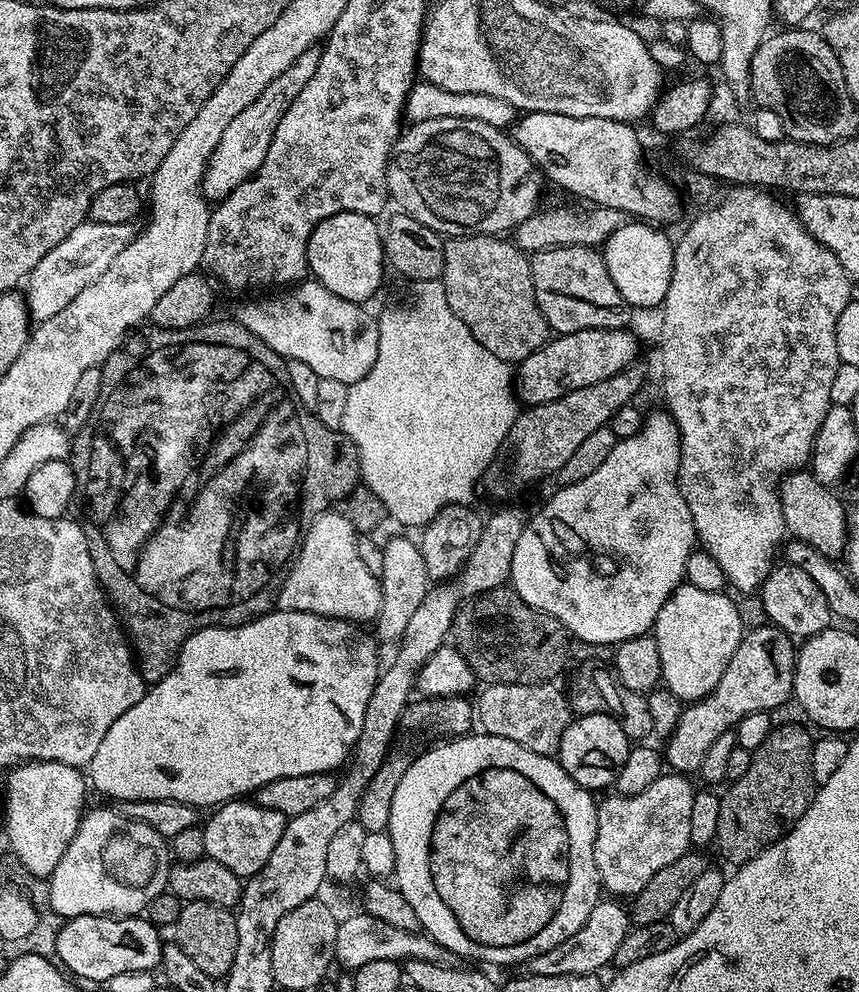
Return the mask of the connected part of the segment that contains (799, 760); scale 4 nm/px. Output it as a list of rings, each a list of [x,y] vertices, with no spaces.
[[[782,724],[773,727],[762,746],[752,753],[750,766],[742,778],[731,781],[728,789],[720,796],[718,822],[721,829],[737,828],[744,832],[747,828],[760,828],[752,840],[736,840],[732,832],[725,831],[724,856],[739,866],[750,862],[762,850],[778,842],[806,814],[813,796],[816,795],[818,781],[812,773],[812,752],[814,738],[807,727],[801,724]]]

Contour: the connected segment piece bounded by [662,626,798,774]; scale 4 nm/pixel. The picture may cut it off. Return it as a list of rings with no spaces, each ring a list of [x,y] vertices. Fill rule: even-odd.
[[[775,626],[763,627],[753,632],[752,629],[745,631],[738,642],[738,650],[734,650],[734,658],[726,662],[726,670],[722,670],[722,678],[718,678],[718,686],[714,686],[707,699],[689,703],[682,718],[678,718],[678,726],[666,738],[668,749],[662,752],[667,767],[673,773],[699,773],[702,758],[706,758],[706,750],[714,746],[714,738],[718,738],[718,734],[733,731],[746,714],[771,713],[773,708],[793,699],[797,645],[793,637],[782,629]]]

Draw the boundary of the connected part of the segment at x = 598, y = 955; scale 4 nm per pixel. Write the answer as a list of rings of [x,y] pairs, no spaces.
[[[612,898],[601,899],[600,903],[590,910],[590,918],[578,930],[578,934],[570,934],[554,950],[546,950],[530,961],[530,972],[533,976],[581,976],[582,974],[596,974],[599,968],[609,967],[618,946],[622,946],[622,938],[630,931],[630,912]]]

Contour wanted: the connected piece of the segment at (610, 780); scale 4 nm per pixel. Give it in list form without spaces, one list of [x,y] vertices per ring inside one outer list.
[[[606,714],[577,715],[562,734],[558,759],[566,774],[582,787],[611,789],[618,778],[618,770],[622,770],[622,762],[626,762],[629,747],[628,736],[614,718]]]

